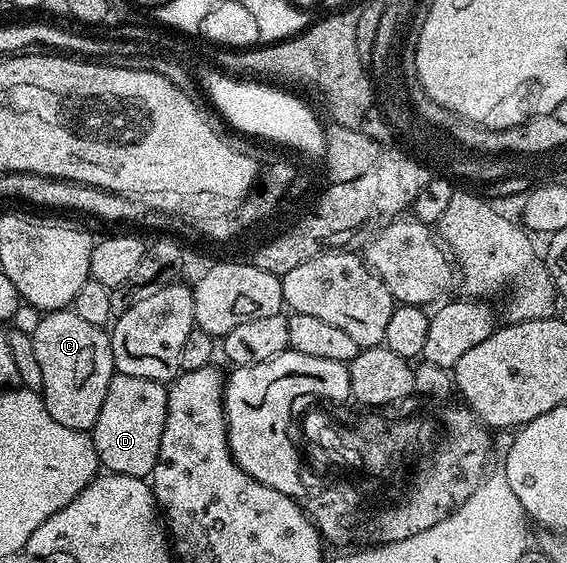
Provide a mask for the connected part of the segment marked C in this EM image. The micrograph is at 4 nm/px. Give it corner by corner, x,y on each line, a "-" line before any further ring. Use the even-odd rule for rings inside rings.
71,309
49,311
41,314
38,329
34,329
32,344
34,354
38,356
38,366
42,369
42,385
40,391
46,405
46,413
58,425
66,425
71,431
91,432
92,426
98,421
98,413
102,413
102,401
106,401
106,389
110,389
112,376
117,374
112,352
112,336
98,325
90,325
90,321
78,317

